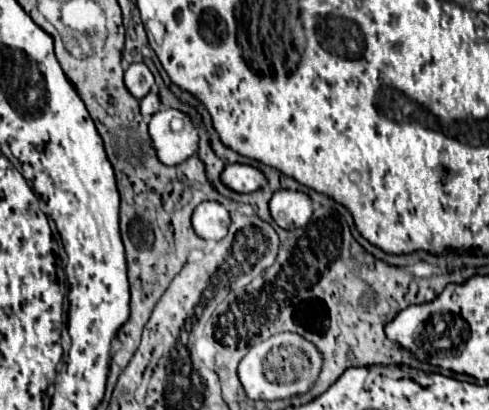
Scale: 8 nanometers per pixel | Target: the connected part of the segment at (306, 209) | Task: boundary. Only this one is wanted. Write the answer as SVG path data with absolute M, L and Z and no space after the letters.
M281 189L269 201L271 215L275 223L283 229L297 229L307 225L313 215L313 201L303 191L289 191Z

